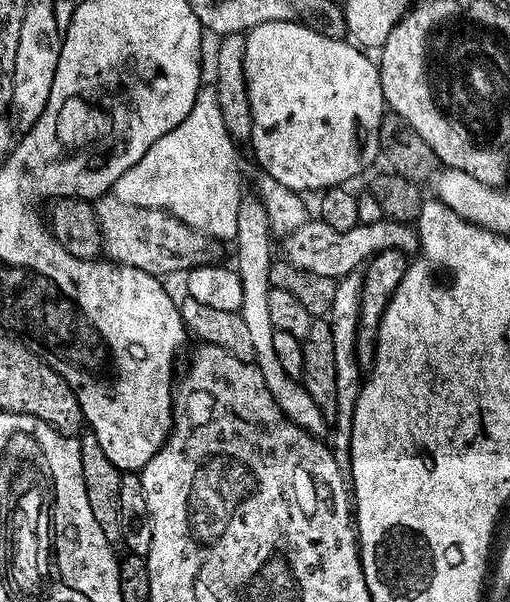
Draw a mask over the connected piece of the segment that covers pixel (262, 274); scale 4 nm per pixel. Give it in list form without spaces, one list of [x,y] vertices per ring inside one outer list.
[[[243,195],[236,211],[236,269],[239,278],[242,279],[242,306],[239,313],[246,326],[249,327],[249,335],[253,340],[255,358],[253,363],[266,381],[266,388],[278,408],[291,421],[317,438],[325,437],[330,430],[329,421],[326,420],[310,394],[305,390],[303,383],[286,374],[286,370],[279,364],[278,354],[275,353],[274,332],[275,328],[270,319],[270,309],[267,307],[267,299],[271,284],[269,282],[270,266],[274,259],[272,253],[272,240],[274,241],[269,226],[269,214],[264,204],[257,195]]]

